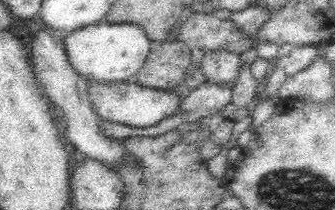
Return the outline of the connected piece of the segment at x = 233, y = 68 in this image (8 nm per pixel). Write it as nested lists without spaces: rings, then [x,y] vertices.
[[[209,50],[204,52],[205,61],[209,59],[209,63],[201,65],[205,81],[233,91],[244,66],[241,58],[237,54],[225,50],[215,50],[216,53],[211,53],[211,55],[209,55]]]

